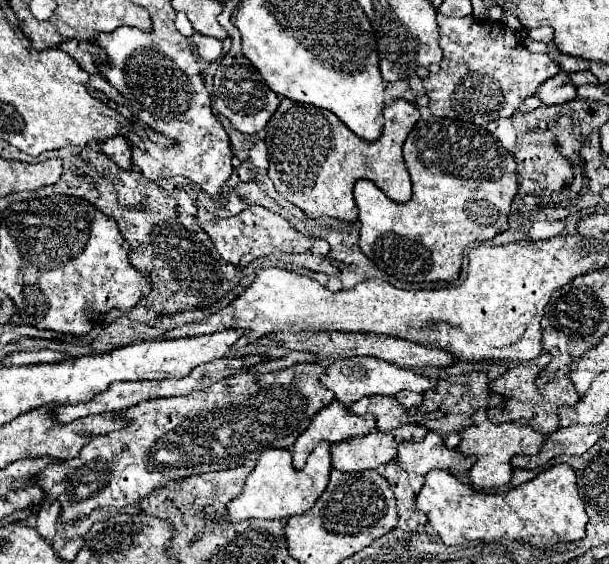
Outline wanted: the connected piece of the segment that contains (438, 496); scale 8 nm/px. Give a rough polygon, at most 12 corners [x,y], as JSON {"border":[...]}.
{"border":[[433,469],[417,509],[445,545],[585,537],[573,469],[503,493]]}

